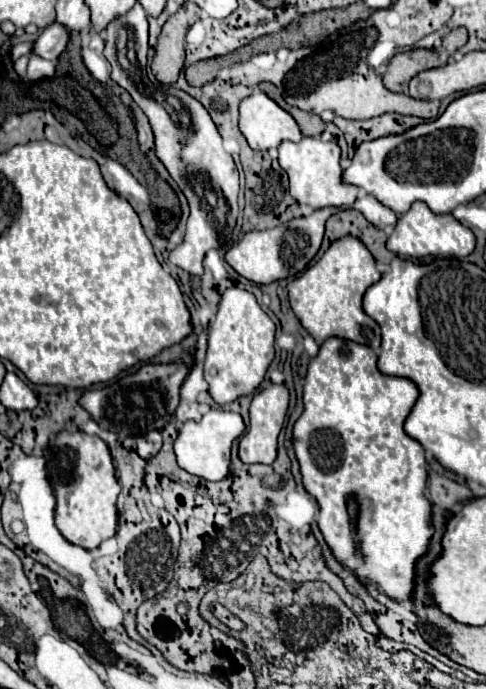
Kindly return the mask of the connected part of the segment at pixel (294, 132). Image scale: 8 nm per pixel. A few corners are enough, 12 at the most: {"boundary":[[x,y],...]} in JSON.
{"boundary":[[264,91],[240,103],[240,131],[256,151],[302,133]]}

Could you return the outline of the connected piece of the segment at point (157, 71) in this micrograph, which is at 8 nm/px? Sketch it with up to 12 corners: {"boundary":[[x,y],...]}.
{"boundary":[[184,5],[164,23],[152,59],[160,83],[184,67],[184,35],[198,19]]}

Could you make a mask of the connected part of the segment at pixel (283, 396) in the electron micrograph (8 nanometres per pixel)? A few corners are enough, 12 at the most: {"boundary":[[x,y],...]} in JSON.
{"boundary":[[270,385],[250,403],[242,463],[270,465],[288,413],[288,389]]}

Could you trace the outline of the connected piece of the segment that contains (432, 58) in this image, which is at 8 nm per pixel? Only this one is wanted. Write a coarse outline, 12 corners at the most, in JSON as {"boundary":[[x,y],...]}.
{"boundary":[[410,49],[390,59],[384,87],[406,93],[424,69],[438,67],[432,49]]}

